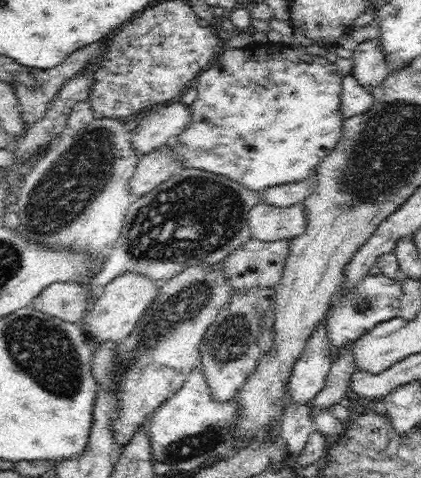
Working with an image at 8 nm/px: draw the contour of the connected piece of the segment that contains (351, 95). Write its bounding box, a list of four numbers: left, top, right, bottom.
[340,74,374,120]

